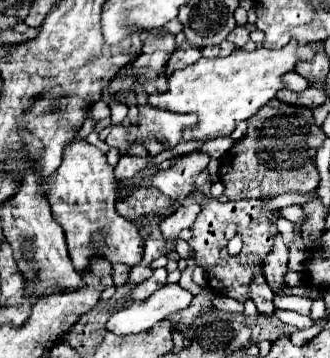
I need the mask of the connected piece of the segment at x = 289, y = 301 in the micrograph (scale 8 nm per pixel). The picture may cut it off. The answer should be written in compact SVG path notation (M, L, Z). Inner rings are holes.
M275 296L275 308L290 310L301 315L310 315L313 298L309 296Z

